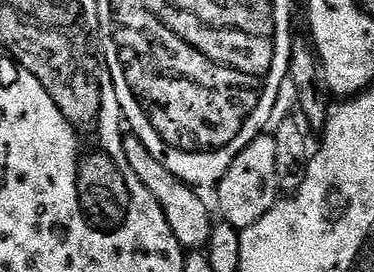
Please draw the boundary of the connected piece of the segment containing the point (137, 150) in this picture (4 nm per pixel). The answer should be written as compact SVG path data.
M134 134L124 135L123 149L125 150L125 158L129 162L133 174L137 174L139 181L150 190L153 198L157 198L157 202L161 206L161 210L165 214L169 226L173 230L173 234L177 234L177 240L181 242L183 249L206 249L210 242L213 212L211 216L206 202L195 193L198 191L192 185L183 183L181 178L177 178L177 174L173 174L173 170L165 170L165 166L161 166L159 160L154 160L138 136Z

